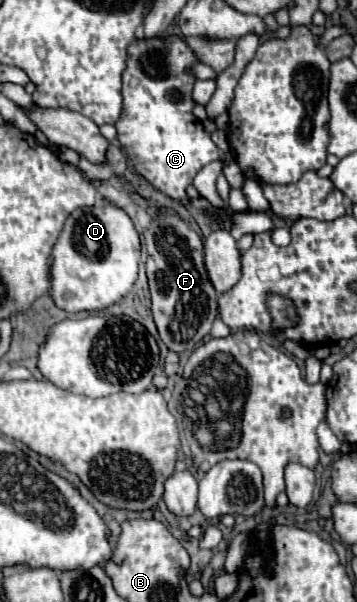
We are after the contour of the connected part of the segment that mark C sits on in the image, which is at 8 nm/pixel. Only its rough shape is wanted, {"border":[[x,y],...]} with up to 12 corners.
{"border":[[130,43],[118,141],[182,205],[222,155],[192,113],[194,51]]}

